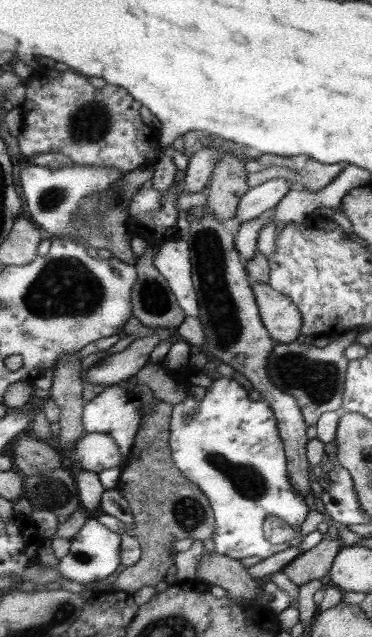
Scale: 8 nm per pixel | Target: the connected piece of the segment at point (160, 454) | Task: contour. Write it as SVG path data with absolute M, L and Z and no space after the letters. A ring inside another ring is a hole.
M132 375L126 380L116 383L119 387L139 390L142 405L147 408L147 417L140 423L127 463L121 471L116 488L127 499L133 514L133 527L125 527L128 535L138 540L141 549L140 559L119 574L113 583L114 589L132 594L143 586L155 587L159 581L165 580L169 568L174 565L172 546L174 540L190 537L202 541L214 535L214 511L207 496L189 479L184 476L171 457L170 421L173 407L157 400L150 387Z

